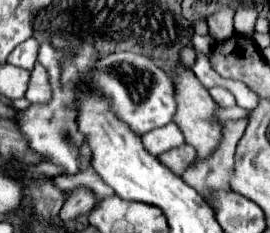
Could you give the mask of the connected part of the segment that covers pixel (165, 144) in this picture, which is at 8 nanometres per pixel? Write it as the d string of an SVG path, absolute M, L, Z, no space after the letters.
M172 122L168 126L162 126L162 128L156 128L148 134L142 136L142 142L146 146L146 150L154 156L158 154L164 154L176 146L182 146L184 144L184 134L180 132L180 128Z

